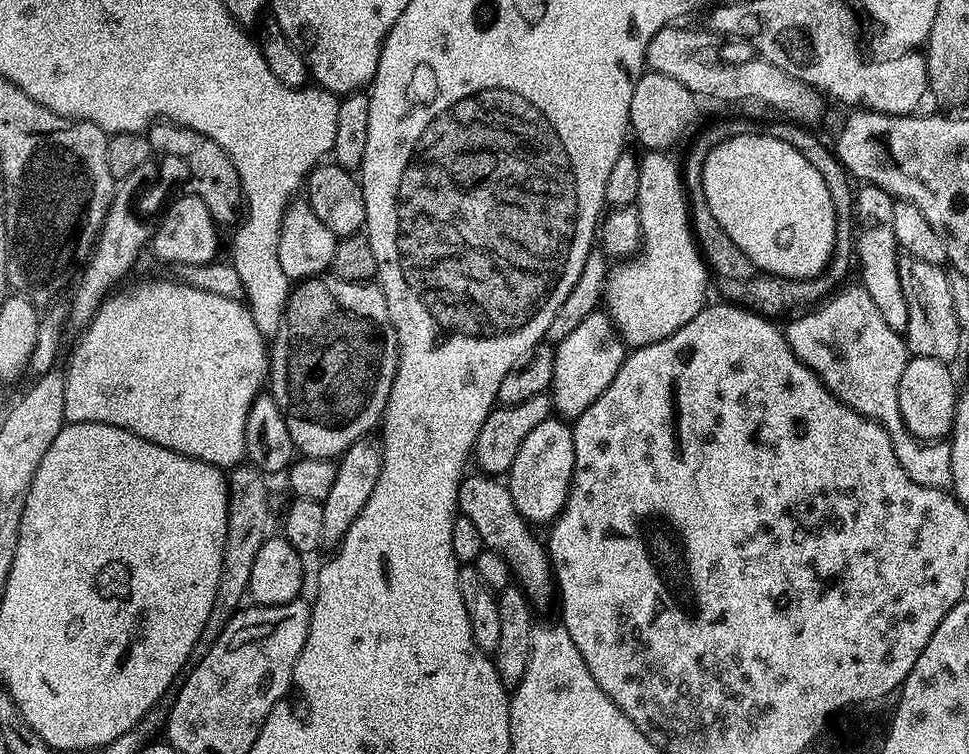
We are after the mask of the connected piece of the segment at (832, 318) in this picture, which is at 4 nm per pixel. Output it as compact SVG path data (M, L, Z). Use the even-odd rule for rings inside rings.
M863 286L846 287L841 287L819 306L792 318L797 320L787 321L788 328L785 327L783 333L788 339L790 350L815 372L817 378L835 394L836 399L851 406L858 414L879 420L886 434L890 434L890 442L902 470L906 470L906 474L910 474L914 482L931 488L947 489L950 485L950 464L940 462L940 442L925 442L909 434L902 422L902 410L898 410L898 382L902 382L902 370L906 370L910 359L905 337L886 326L878 306L874 306L874 301L870 294L866 294Z

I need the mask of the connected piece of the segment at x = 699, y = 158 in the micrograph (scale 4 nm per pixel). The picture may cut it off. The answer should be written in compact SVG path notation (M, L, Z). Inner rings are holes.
M716 120L709 128L701 127L698 135L691 141L692 149L688 152L688 161L682 164L682 179L684 190L688 198L688 219L692 221L692 235L696 238L696 246L704 257L704 263L719 278L750 278L757 275L758 270L746 253L718 226L718 218L714 218L710 210L710 202L706 202L704 193L704 163L715 144L721 144L730 136L739 136L741 132L759 132L762 125L756 120ZM697 139L697 140L696 140ZM696 140L696 141L695 141Z

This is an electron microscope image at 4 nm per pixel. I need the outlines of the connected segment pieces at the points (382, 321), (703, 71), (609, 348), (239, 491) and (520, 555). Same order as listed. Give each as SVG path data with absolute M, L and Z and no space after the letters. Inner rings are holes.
M321 274L311 276L309 280L299 281L288 293L288 301L284 307L284 317L278 326L276 335L271 337L270 340L270 394L276 399L276 405L282 410L282 418L286 418L286 430L290 430L290 438L296 444L297 453L304 458L330 460L343 456L354 441L365 439L371 433L368 431L375 424L377 427L381 423L384 407L390 398L390 386L394 382L397 362L398 342L396 341L396 331L390 322L386 298L379 283L341 280L335 274Z
M669 26L658 30L654 38L650 38L648 49L646 50L646 64L653 72L661 72L670 78L675 78L686 86L686 90L695 92L697 97L713 96L716 100L757 100L760 104L769 104L772 108L777 108L780 112L785 112L785 117L796 122L808 122L804 120L816 120L820 116L821 93L817 92L811 84L802 82L791 71L788 72L776 60L740 60L737 64L724 64L722 57L716 53L716 48L712 45L713 37L707 31L699 32L696 28L676 28L680 26Z
M597 310L571 334L566 334L566 338L559 340L555 349L554 378L550 389L552 407L561 417L575 418L596 401L598 394L602 394L610 382L614 382L614 374L618 374L626 355L626 345L607 311Z
M244 462L227 473L228 481L228 529L222 554L222 574L218 578L218 589L210 606L209 617L202 628L199 647L207 648L217 641L218 635L226 628L230 618L239 611L242 598L245 599L249 588L250 574L254 558L262 542L270 535L268 529L268 488L264 485L265 473L251 463Z
M487 474L465 475L460 481L456 506L459 515L470 518L474 522L478 534L482 534L485 548L492 548L510 566L515 583L528 595L533 605L553 603L554 577L552 564L548 560L548 549L535 536L533 529L525 520L524 515L514 506L514 498L510 494L507 483L503 479Z

